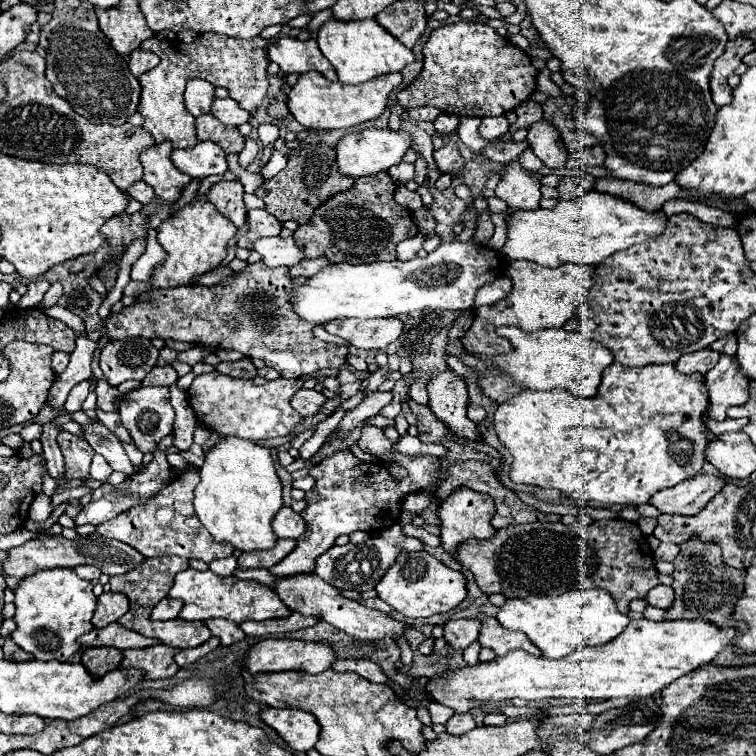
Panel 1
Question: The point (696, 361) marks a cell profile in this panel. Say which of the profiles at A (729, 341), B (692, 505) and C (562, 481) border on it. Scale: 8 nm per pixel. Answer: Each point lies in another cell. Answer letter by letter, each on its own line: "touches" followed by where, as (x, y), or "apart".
A: touches (714, 350)
B: apart
C: touches (680, 371)

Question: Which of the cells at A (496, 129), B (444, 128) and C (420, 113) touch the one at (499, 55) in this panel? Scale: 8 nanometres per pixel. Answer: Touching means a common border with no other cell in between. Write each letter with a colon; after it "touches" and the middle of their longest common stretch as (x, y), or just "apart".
A: touches (493, 115)
B: touches (451, 114)
C: touches (426, 105)

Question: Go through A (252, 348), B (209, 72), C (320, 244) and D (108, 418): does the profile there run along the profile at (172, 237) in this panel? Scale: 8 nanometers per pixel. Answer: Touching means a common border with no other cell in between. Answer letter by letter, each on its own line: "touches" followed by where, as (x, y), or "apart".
A: touches (170, 287)
B: apart
C: apart
D: apart

